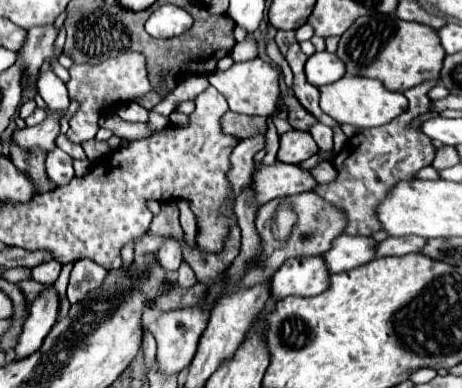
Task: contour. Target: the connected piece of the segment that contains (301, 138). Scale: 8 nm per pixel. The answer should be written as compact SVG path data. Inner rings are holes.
M290 130L280 136L280 150L278 150L280 162L300 164L314 154L318 154L318 146L316 146L314 138L310 136L310 132Z

